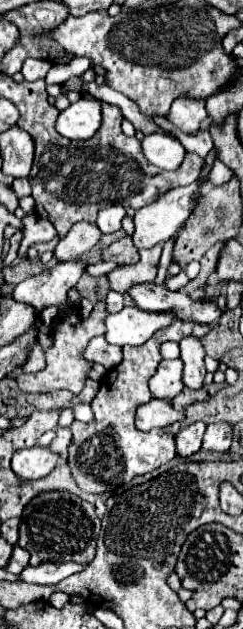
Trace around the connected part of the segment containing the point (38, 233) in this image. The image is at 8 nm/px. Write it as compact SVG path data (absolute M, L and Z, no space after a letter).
M25 215L21 219L23 227L19 229L23 233L21 245L19 245L18 256L24 260L28 260L27 251L31 245L41 243L41 241L51 241L57 237L57 231L53 227L53 223L47 219L41 219L35 215Z

